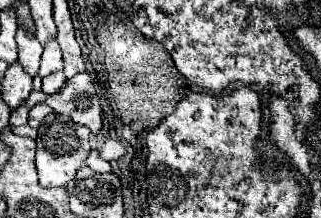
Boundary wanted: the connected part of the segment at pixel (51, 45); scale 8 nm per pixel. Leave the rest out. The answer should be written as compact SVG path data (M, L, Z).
M49 39L45 43L45 48L41 56L39 75L45 77L57 69L63 69L63 61L61 61L61 49L57 39Z

